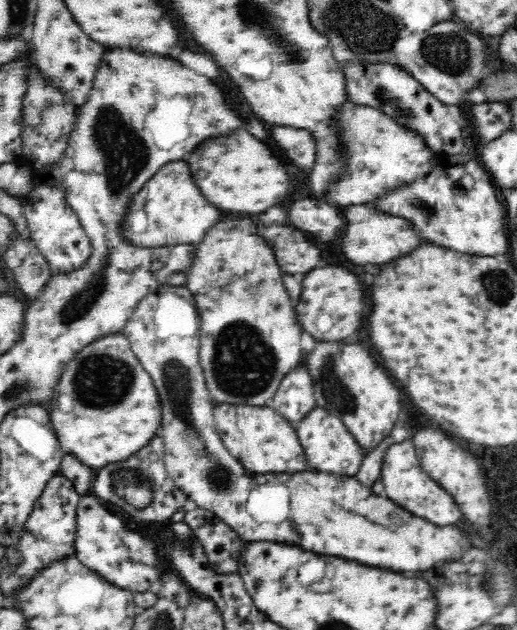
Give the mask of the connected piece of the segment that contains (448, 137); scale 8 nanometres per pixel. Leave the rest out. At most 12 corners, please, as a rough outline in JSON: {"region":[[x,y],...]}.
{"region":[[343,62],[349,100],[419,131],[445,156],[466,152],[462,123],[407,69]]}

